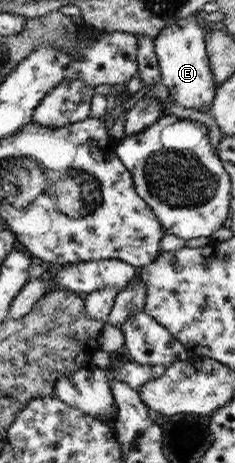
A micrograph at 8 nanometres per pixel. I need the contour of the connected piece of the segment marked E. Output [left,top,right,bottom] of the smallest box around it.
[152,17,217,113]

